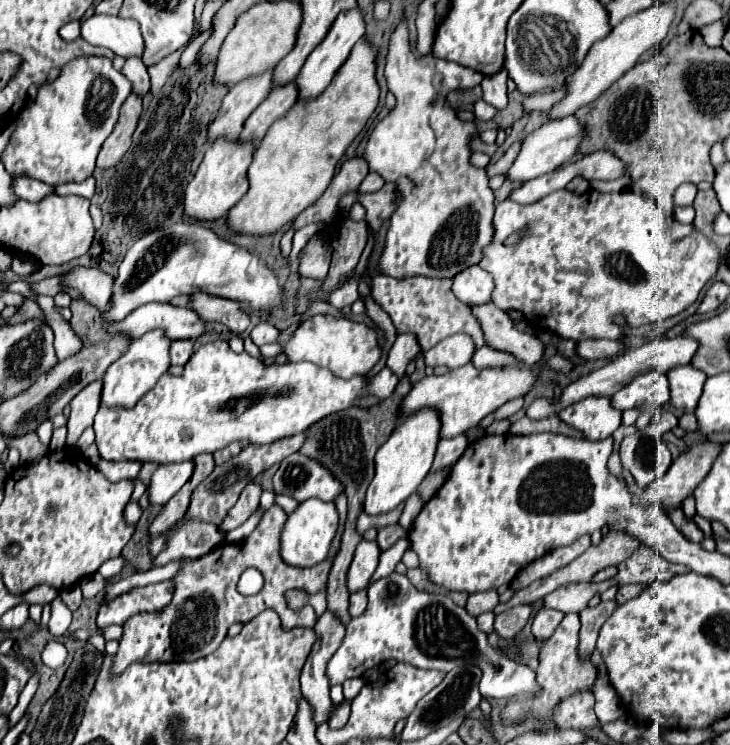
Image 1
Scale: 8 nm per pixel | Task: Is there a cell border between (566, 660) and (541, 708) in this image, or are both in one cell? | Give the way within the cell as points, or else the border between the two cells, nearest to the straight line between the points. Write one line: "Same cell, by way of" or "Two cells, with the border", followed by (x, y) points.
Same cell, by way of (562, 688)

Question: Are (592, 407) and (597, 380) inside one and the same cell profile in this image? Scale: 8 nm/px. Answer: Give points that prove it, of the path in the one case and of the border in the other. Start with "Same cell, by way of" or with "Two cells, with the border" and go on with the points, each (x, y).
Two cells, with the border (559, 416), (561, 410), (564, 410), (571, 404), (578, 403), (578, 401), (581, 401), (582, 399), (587, 399), (591, 396), (610, 398)

